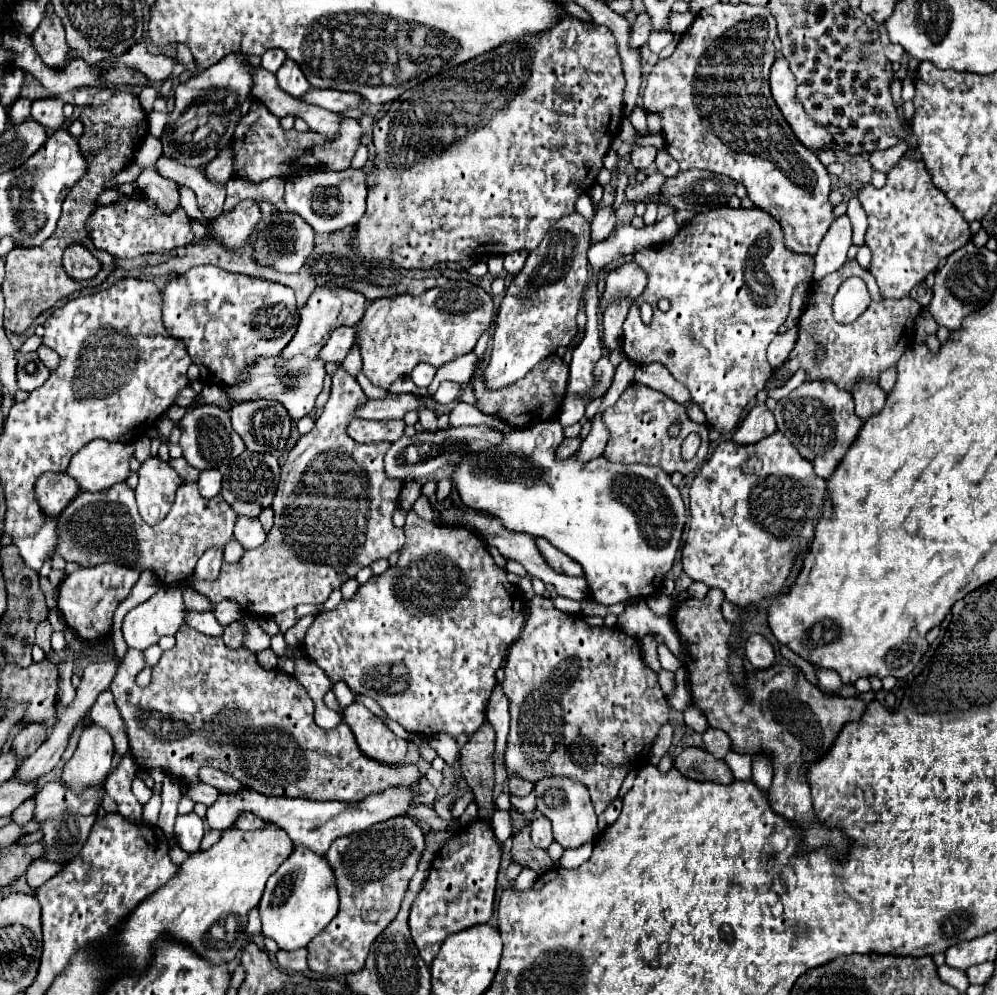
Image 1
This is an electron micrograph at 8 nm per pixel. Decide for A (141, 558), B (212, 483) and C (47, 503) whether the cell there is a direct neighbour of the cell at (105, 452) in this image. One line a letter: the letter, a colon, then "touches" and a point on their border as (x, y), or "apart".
A: touches (102, 490)
B: apart
C: touches (73, 480)

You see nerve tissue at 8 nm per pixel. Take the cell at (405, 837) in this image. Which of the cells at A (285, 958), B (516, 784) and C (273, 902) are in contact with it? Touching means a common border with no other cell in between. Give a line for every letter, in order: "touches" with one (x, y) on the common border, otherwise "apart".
A: touches (307, 957)
B: apart
C: touches (337, 894)

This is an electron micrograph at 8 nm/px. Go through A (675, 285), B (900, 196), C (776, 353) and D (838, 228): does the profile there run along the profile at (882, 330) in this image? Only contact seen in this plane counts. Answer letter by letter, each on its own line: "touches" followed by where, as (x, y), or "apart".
A: touches (768, 378)
B: touches (878, 288)
C: touches (790, 350)
D: touches (830, 272)

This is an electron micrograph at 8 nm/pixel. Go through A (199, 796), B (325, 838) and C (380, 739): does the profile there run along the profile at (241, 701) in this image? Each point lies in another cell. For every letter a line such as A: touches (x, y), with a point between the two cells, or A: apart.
A: touches (190, 782)
B: touches (329, 800)
C: touches (364, 752)

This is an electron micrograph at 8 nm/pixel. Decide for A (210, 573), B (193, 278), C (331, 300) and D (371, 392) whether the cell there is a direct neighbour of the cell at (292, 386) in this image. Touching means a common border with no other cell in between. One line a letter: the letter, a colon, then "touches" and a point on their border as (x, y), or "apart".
A: apart
B: touches (258, 358)
C: touches (297, 355)
D: apart

